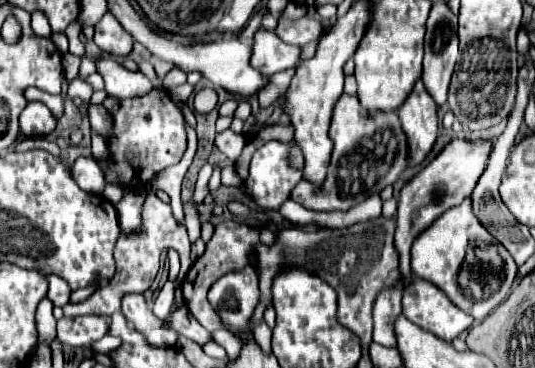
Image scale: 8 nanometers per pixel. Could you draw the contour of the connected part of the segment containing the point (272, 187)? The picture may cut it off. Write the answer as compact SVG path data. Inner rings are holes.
M268 142L254 152L244 188L258 208L278 210L300 180L302 172L288 166L288 148L280 142Z

